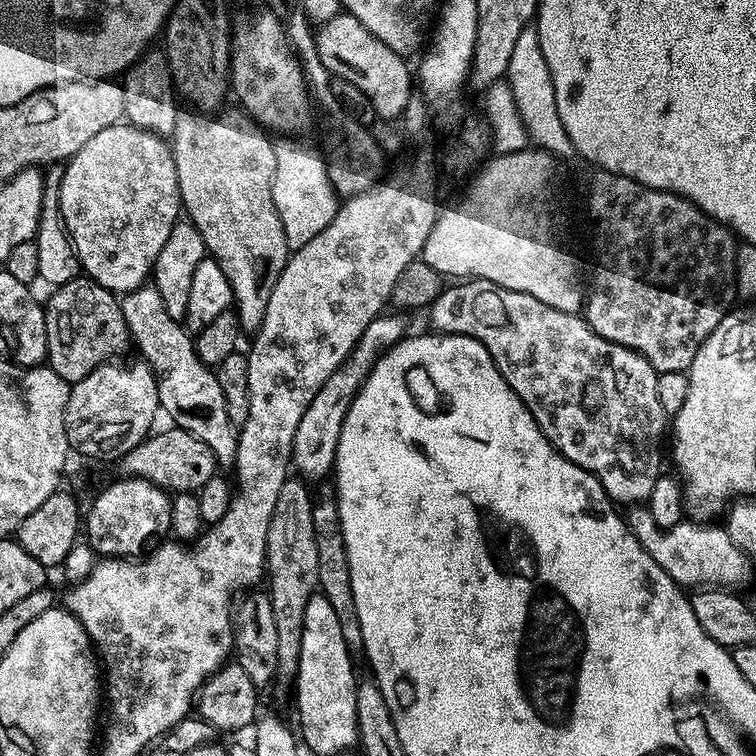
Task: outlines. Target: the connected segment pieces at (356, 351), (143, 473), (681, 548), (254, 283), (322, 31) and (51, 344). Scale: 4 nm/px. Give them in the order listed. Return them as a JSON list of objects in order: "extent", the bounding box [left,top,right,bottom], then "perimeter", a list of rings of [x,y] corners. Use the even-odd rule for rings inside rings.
[{"extent":[291,314,405,482],"perimeter":[[[381,314],[362,330],[362,338],[354,342],[350,354],[322,382],[322,390],[314,394],[314,399],[310,406],[306,406],[306,414],[302,414],[302,419],[298,421],[298,431],[294,433],[294,442],[292,443],[292,463],[291,467],[296,468],[305,481],[320,482],[325,479],[324,476],[333,471],[336,467],[336,451],[338,450],[338,438],[342,434],[342,422],[346,422],[346,414],[354,402],[356,395],[360,393],[360,387],[366,382],[370,370],[378,362],[382,353],[389,352],[393,346],[400,340],[405,339],[404,320],[400,316],[388,316]]]},{"extent":[119,426,218,494],"perimeter":[[[168,426],[165,432],[153,431],[141,444],[134,446],[134,450],[126,453],[119,464],[124,476],[140,476],[172,494],[195,493],[218,472],[210,446],[206,446],[206,442],[198,442],[194,434],[175,426]]]},{"extent":[626,506,753,590],"perimeter":[[[644,506],[631,507],[626,514],[628,527],[642,543],[642,548],[670,574],[670,578],[685,589],[697,586],[719,586],[740,590],[752,580],[753,561],[730,538],[725,527],[693,520],[681,520],[670,529],[660,529]],[[629,512],[629,513],[628,513]],[[696,584],[696,585],[695,585]],[[688,587],[688,588],[687,588]]]},{"extent":[170,110,290,334],"perimeter":[[[196,110],[177,111],[170,143],[183,211],[202,234],[207,255],[222,266],[222,274],[226,274],[230,282],[234,311],[240,319],[241,329],[245,333],[255,334],[262,318],[266,318],[266,306],[270,303],[270,294],[274,294],[274,282],[278,282],[286,266],[290,249],[272,197],[276,145],[271,139],[268,141],[269,133],[255,120],[243,111],[235,111],[225,116],[201,114]]]},{"extent":[314,14,414,122],"perimeter":[[[347,14],[330,18],[315,29],[314,35],[318,58],[322,58],[329,74],[358,86],[368,100],[369,109],[377,112],[381,121],[392,122],[402,116],[408,100],[414,95],[414,76],[408,73],[409,61],[405,57],[390,50],[386,42],[374,38],[358,18]]]},{"extent":[43,274,130,385],"perimeter":[[[80,274],[75,280],[57,287],[52,294],[48,304],[46,300],[43,305],[44,321],[46,322],[46,346],[48,347],[46,364],[47,367],[53,368],[63,380],[68,381],[69,385],[74,385],[82,378],[86,378],[86,374],[90,374],[98,365],[107,364],[113,358],[119,357],[116,355],[124,347],[129,347],[130,337],[126,318],[122,318],[117,293],[98,286],[83,274]]]}]

